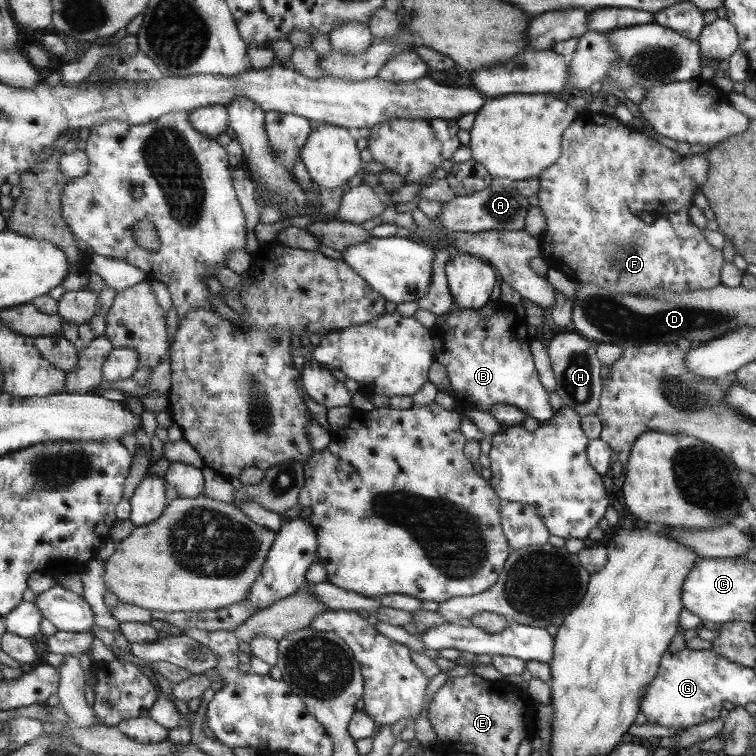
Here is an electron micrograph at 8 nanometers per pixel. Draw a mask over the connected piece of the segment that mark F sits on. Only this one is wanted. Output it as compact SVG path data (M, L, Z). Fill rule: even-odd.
M584 111L577 121L565 131L561 142L561 158L548 169L545 169L538 178L540 190L538 190L536 204L542 209L546 217L546 232L540 238L542 245L542 258L548 263L550 269L564 273L574 282L599 284L606 287L610 293L628 293L631 295L654 292L654 289L662 287L673 293L693 291L700 289L713 289L721 284L721 269L724 258L720 252L706 242L704 234L698 230L689 217L688 210L693 205L694 190L701 188L709 177L709 159L706 153L694 153L684 156L665 145L658 143L648 135L638 132L633 126L622 124L614 115L591 113Z

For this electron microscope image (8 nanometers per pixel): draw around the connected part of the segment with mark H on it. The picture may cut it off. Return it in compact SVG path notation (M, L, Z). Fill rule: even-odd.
M571 329L555 335L550 340L547 351L557 382L555 392L562 399L563 406L577 410L581 416L598 414L604 382L603 364L596 355L595 343Z

